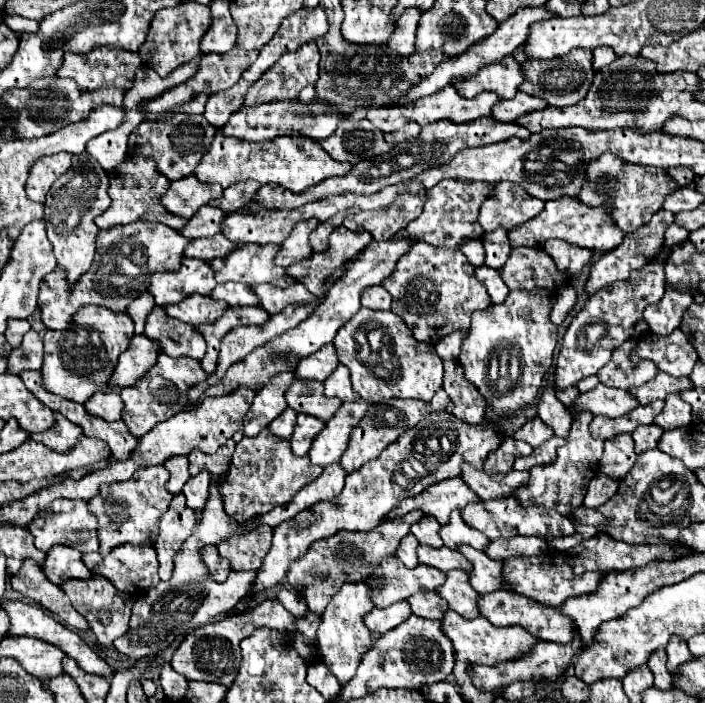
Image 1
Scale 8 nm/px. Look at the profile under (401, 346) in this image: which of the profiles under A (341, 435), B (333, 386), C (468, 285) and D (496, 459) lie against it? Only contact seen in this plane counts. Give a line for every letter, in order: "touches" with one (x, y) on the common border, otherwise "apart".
A: touches (365, 401)
B: touches (350, 379)
C: touches (409, 329)
D: apart

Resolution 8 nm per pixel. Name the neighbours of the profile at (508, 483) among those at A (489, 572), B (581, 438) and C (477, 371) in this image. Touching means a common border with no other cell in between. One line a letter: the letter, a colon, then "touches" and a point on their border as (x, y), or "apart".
A: apart
B: touches (524, 484)
C: apart

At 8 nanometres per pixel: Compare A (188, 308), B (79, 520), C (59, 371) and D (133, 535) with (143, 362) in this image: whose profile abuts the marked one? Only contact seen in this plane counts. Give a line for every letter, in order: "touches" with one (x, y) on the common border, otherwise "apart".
A: apart
B: apart
C: touches (117, 361)
D: apart

